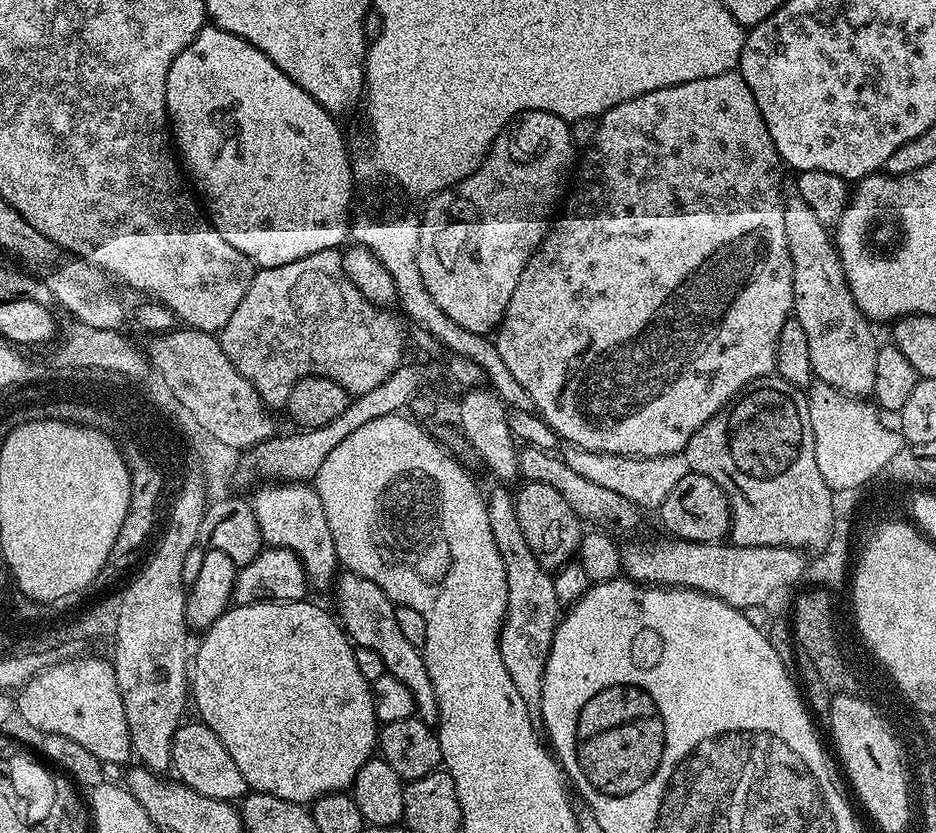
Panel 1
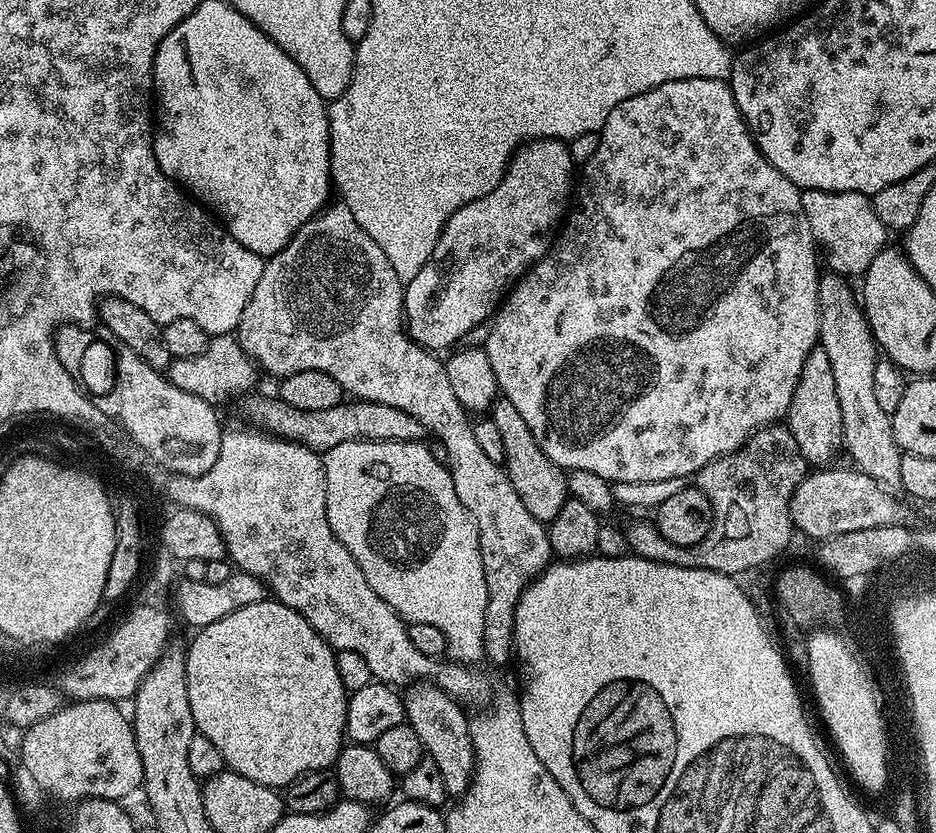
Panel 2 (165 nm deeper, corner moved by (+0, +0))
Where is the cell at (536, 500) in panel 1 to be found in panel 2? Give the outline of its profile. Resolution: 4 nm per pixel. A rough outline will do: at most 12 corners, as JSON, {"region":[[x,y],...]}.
{"region":[[514,402],[490,419],[503,467],[534,518],[551,522],[570,497],[565,469],[538,446]]}

